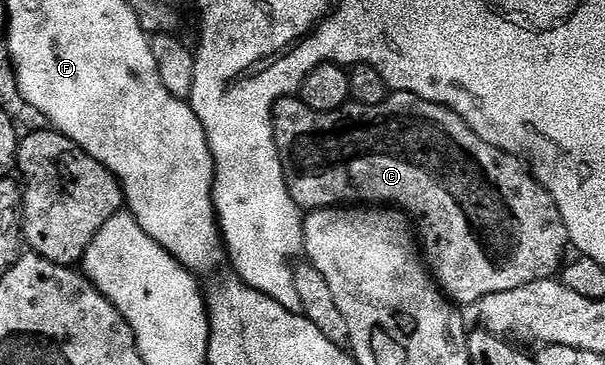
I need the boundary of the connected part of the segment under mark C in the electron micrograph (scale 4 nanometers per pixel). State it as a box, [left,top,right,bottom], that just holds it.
[273,91,570,304]

